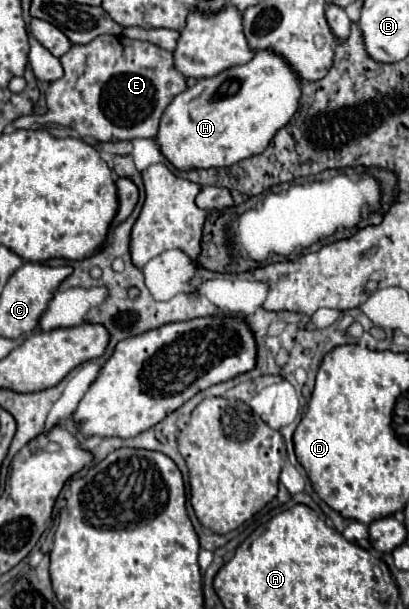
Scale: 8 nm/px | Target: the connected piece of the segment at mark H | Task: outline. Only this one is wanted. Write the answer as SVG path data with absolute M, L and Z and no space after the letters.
M261 49L249 63L215 77L197 79L165 109L157 133L161 153L181 171L229 167L261 153L299 109L301 77L273 49Z

